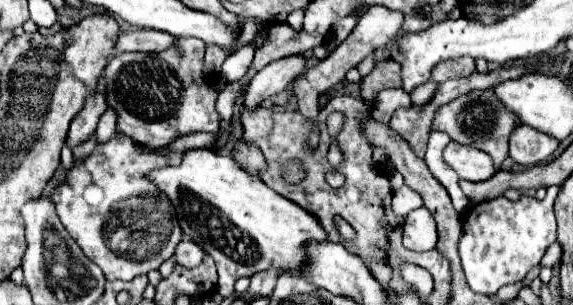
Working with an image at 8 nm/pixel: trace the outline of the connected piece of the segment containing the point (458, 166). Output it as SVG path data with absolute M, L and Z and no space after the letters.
M449 142L447 148L443 150L443 160L463 180L481 182L481 180L487 180L487 178L491 178L495 174L491 158L483 150L467 146L467 144Z

